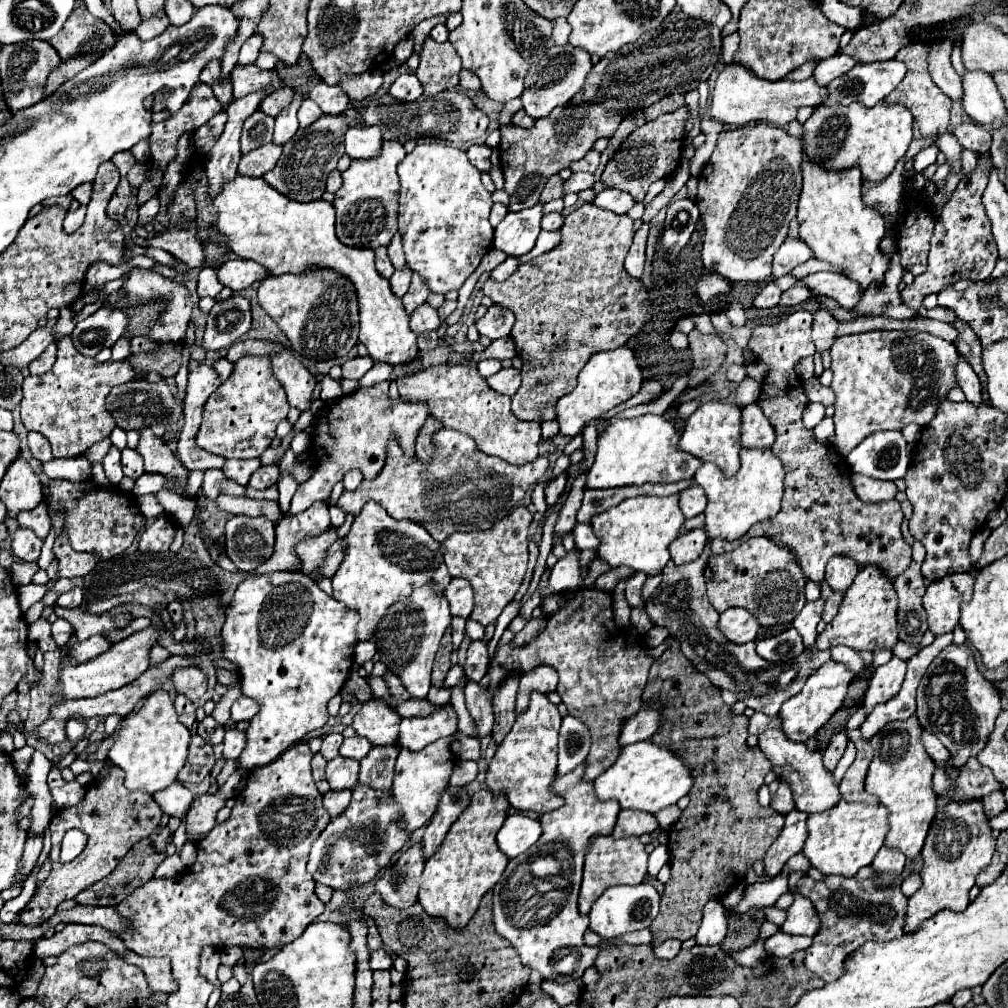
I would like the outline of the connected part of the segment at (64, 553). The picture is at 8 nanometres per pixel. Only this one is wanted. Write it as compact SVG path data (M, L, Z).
M62 530L58 536L56 536L56 542L54 542L54 548L52 548L56 560L58 560L58 576L62 578L78 578L78 576L86 576L94 564L98 562L98 558L90 556L90 554L84 554L84 552L76 552L72 546L70 546L70 540L68 540L68 534L66 530Z

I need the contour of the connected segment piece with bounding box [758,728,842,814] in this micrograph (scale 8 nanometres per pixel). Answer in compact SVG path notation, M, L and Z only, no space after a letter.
M766 728L762 734L758 734L758 746L766 754L766 758L772 762L772 772L790 786L796 810L802 810L806 814L824 812L842 800L832 772L826 770L822 764L820 750L808 750L806 744L788 742L786 736L782 736L780 728Z

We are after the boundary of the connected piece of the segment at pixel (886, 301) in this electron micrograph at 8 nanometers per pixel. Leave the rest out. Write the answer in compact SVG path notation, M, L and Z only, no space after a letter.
M894 252L890 260L890 268L886 270L886 276L884 276L884 286L882 288L878 288L876 284L868 286L860 302L856 304L856 308L852 308L852 312L864 314L864 316L898 318L898 320L916 318L916 314L910 308L902 306L900 292L898 292L900 280L902 280L902 264L900 264L898 252Z

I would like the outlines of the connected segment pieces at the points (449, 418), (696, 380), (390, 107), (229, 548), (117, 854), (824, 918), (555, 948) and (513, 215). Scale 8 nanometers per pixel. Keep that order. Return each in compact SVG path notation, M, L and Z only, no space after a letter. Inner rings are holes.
M440 364L416 374L398 376L396 384L402 400L426 404L432 418L440 420L444 428L460 430L474 438L478 450L484 454L498 456L508 464L526 464L538 456L540 422L518 420L510 410L510 396L492 390L476 368L462 364Z
M692 330L688 334L688 342L694 362L692 362L692 370L688 372L690 382L684 392L700 386L710 374L714 374L726 354L726 344L716 334L700 334L698 330Z
M456 90L440 92L434 98L422 94L414 102L398 102L390 94L384 94L378 100L370 100L370 104L362 110L360 116L362 124L380 126L384 140L398 140L402 144L424 136L434 136L448 142L466 142L480 138L488 128L488 116L482 110L478 110L464 92Z
M234 516L226 522L226 556L242 572L256 570L274 550L274 524L268 518Z
M112 766L108 776L96 778L86 786L84 798L76 806L62 808L54 814L50 822L50 838L52 838L52 850L50 850L50 860L52 860L52 870L44 882L38 884L38 890L30 898L24 910L18 912L16 920L22 924L38 924L46 918L50 918L56 912L56 906L66 900L74 898L78 892L90 888L94 882L100 878L108 876L116 864L122 860L122 856L142 838L150 836L158 822L162 818L162 810L156 804L156 800L150 794L142 792L130 792L124 786L124 774L118 766ZM78 828L88 836L88 844L84 852L74 858L68 864L62 864L58 860L60 854L60 842L66 830Z
M870 866L862 868L852 878L826 876L824 880L816 882L808 874L802 876L798 880L798 892L812 900L820 918L820 930L812 938L812 944L804 950L806 968L818 974L822 980L832 982L834 978L838 978L838 974L842 974L844 960L848 958L848 954L852 954L864 942L902 938L908 898L900 892L900 882L906 876L908 874L902 874L896 886L890 886L888 890L878 890L874 886Z
M582 766L574 768L570 774L566 774L562 778L556 778L552 784L552 792L564 798L564 806L542 814L540 816L542 836L538 838L538 842L530 850L526 850L524 854L516 856L508 862L506 870L502 872L500 880L494 886L492 916L494 916L496 932L502 934L502 938L506 938L516 948L524 966L540 972L544 980L566 984L574 978L582 978L582 972L586 968L594 966L596 956L606 946L610 946L610 944L650 944L652 932L646 928L646 930L622 934L622 936L616 936L610 940L602 940L598 946L584 944L582 936L588 928L588 918L582 918L578 914L576 900L578 900L578 890L580 890L580 882L582 882L582 866L584 866L586 846L592 836L612 834L620 806L614 800L598 802L592 782L582 782ZM544 856L558 862L560 868L556 874L538 876L538 872L534 870L534 862ZM572 950L576 950L580 954L580 960L576 964L574 974L562 976L554 970L554 966L564 954L568 954Z
M538 202L522 212L508 212L506 218L494 228L492 246L508 256L528 254L540 232L540 218L544 214L542 206L544 204Z

